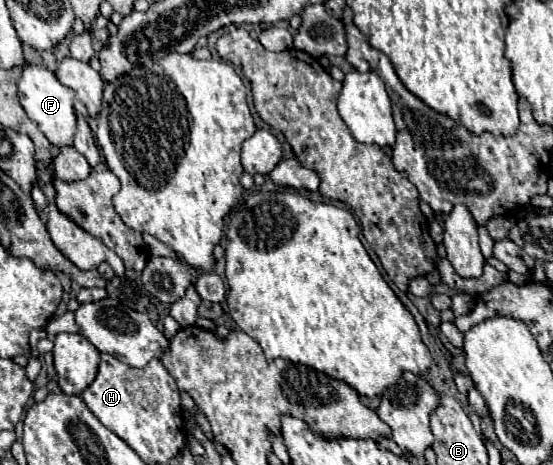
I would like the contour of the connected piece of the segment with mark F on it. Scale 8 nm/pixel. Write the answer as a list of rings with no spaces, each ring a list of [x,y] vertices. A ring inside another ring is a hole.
[[[25,64],[17,88],[19,88],[19,100],[21,100],[23,110],[37,124],[37,128],[45,134],[45,138],[57,148],[71,144],[73,130],[75,130],[73,92],[67,86],[63,86],[57,80],[57,76],[51,70],[47,70],[43,64]]]

